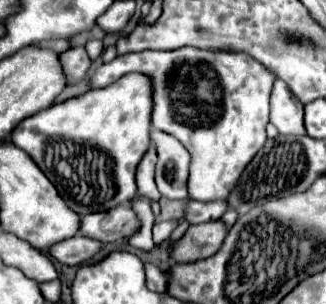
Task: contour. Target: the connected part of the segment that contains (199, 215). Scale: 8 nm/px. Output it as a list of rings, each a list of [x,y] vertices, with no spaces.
[[[217,200],[217,202],[189,202],[185,218],[191,224],[221,220],[225,210],[227,210],[227,202],[225,200]]]

